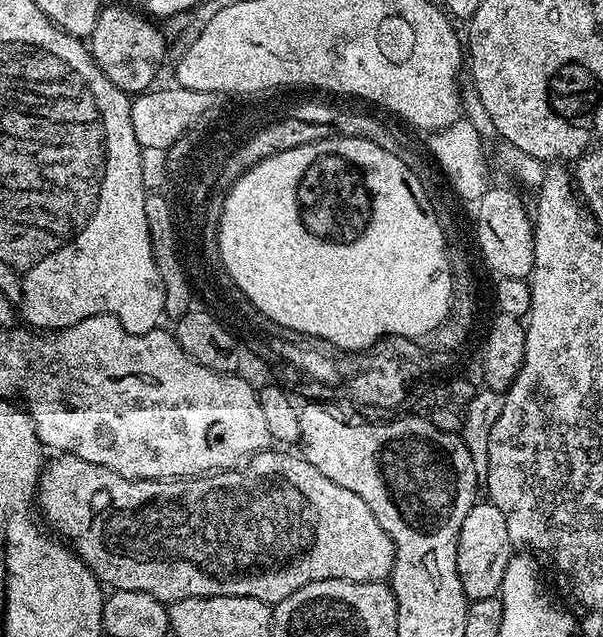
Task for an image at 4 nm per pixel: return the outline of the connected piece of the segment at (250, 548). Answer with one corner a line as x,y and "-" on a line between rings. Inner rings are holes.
265,449
257,451
251,456
239,469
224,469
219,473
208,473
203,477
181,477
178,479
170,479
161,481
158,479
127,479
118,473
114,473
110,469
106,469
102,465
94,465
90,461
82,461
82,457
77,455
57,454
56,459
52,459
43,464
40,473
40,482
38,484
38,509
44,514
44,519
61,535
61,540
67,541
72,550
75,551
79,559
86,564
89,569
96,574
97,579
105,588
112,591
137,591
138,593
150,593
150,597
158,597
158,601
165,605
177,603
186,597
254,597
258,601
269,605
281,603
286,597
290,597
290,593
298,593
298,589
302,589
306,585
310,585
314,581
326,581
327,579
341,579
342,581
354,581
355,583
379,583
387,580
392,574
392,566
394,565
394,545
390,541
390,537
386,533
386,529
382,529
382,525
378,525
378,517
374,517
374,513
370,513
370,509
366,506
366,501
362,501
362,497
358,497
358,493
350,493
350,489
342,489
342,485
334,485
334,481
330,481
330,477
326,477
323,473
318,473
318,469
314,469
314,465
310,465
310,461
304,459
303,454
287,455
287,450
276,449
280,451
272,451
273,449

